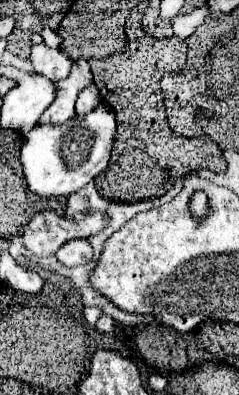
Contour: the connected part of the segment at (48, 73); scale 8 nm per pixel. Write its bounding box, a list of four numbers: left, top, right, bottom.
[30,43,72,81]

